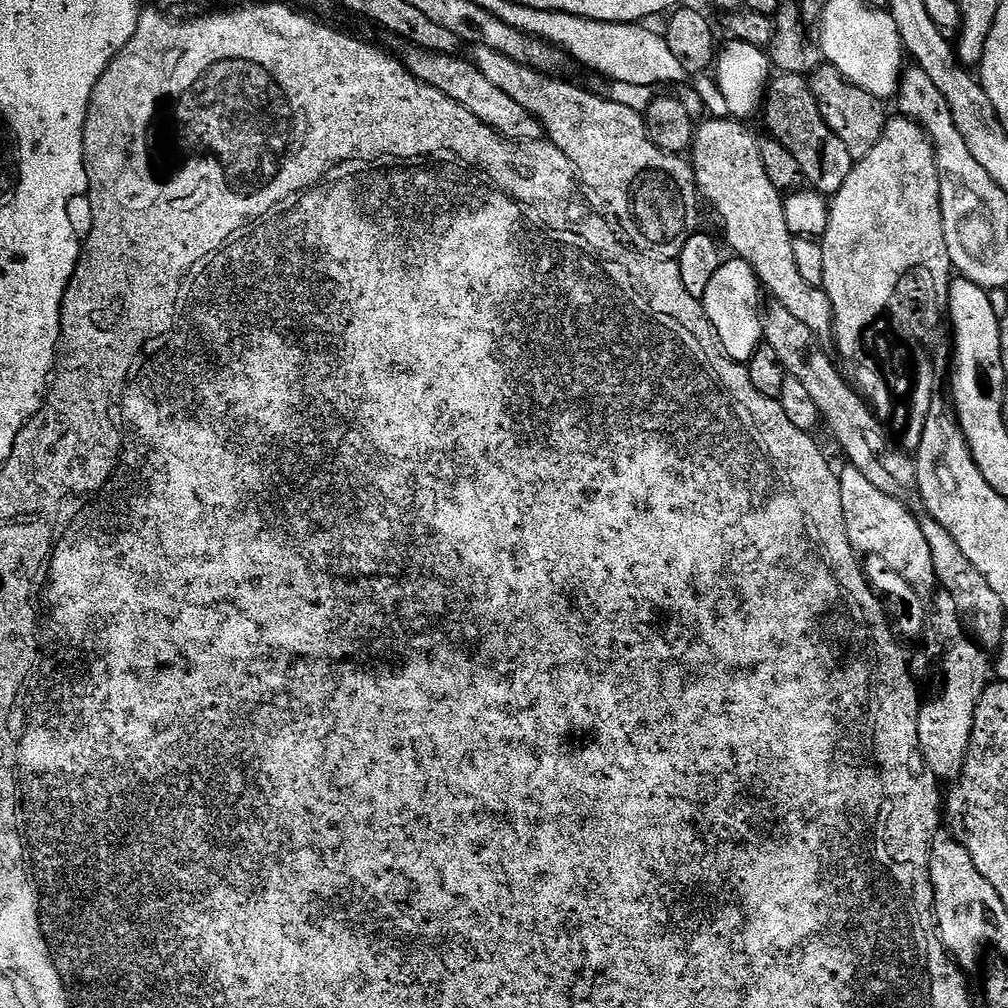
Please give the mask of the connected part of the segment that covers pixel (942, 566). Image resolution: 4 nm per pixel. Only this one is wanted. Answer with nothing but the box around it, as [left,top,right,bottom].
[919,514,1006,650]

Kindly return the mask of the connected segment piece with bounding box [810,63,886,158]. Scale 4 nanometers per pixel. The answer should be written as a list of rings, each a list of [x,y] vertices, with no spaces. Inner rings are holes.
[[[825,63],[811,73],[810,83],[826,126],[830,126],[830,130],[834,130],[838,138],[842,138],[846,150],[850,150],[854,158],[870,154],[870,150],[878,146],[878,138],[882,138],[884,133],[886,115],[884,116],[885,105],[881,100],[874,98],[874,94],[866,94],[866,90],[854,86],[829,63]]]

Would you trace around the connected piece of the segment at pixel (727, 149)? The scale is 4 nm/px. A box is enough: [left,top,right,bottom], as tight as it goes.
[690,118,832,338]

